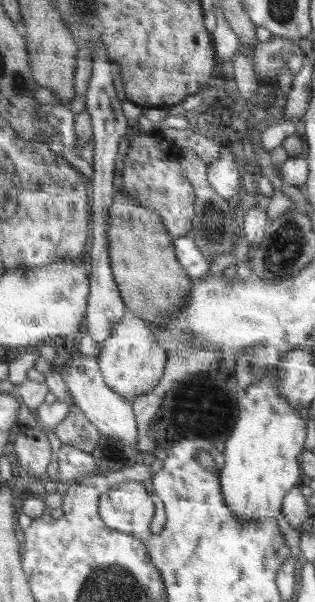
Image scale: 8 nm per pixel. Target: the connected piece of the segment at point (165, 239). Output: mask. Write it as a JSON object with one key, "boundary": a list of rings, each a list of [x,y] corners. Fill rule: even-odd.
{"boundary":[[[114,194],[112,205],[109,206],[109,248],[110,265],[115,283],[127,310],[135,316],[145,317],[155,326],[163,327],[177,311],[188,306],[192,299],[194,282],[188,275],[184,265],[177,260],[175,239],[165,229],[164,222],[155,211],[141,208],[139,201],[127,194]]]}

